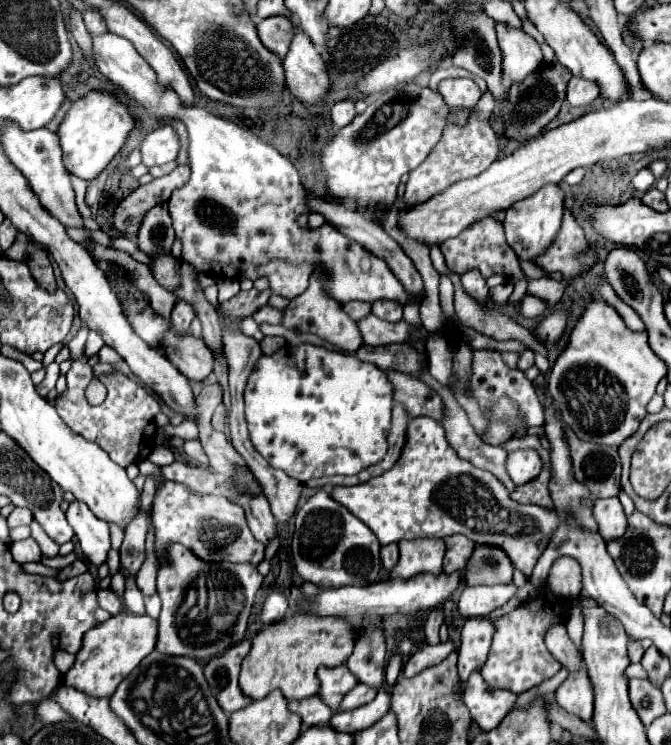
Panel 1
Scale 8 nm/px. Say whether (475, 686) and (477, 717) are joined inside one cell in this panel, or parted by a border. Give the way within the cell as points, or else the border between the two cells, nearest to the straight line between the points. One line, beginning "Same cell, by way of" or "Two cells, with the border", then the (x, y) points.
Same cell, by way of (479, 711)

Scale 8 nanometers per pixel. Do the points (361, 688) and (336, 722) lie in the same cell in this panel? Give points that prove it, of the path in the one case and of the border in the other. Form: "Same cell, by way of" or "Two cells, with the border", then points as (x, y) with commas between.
Two cells, with the border (339, 710), (356, 709), (356, 707), (361, 707), (362, 705), (365, 705), (366, 703), (373, 701), (378, 696), (378, 693), (381, 691), (381, 688)

